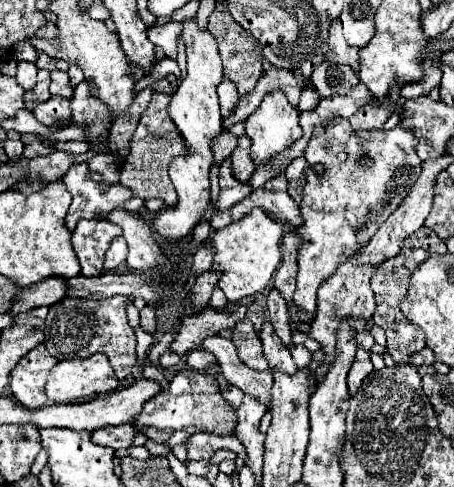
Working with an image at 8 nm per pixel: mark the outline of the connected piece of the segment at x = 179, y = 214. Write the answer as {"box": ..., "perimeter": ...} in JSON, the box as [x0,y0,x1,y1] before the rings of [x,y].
{"box":[153,18,223,242],"perimeter":[[[185,18],[183,20],[183,42],[185,42],[185,48],[187,48],[187,76],[181,80],[181,84],[177,86],[175,94],[171,96],[171,102],[169,102],[169,116],[171,120],[177,124],[179,132],[183,134],[185,138],[185,156],[179,156],[173,160],[173,164],[169,166],[169,176],[171,176],[171,182],[177,190],[177,196],[179,196],[179,202],[175,208],[165,208],[157,214],[155,222],[153,222],[153,228],[169,242],[177,242],[177,240],[185,240],[191,236],[191,230],[193,226],[201,220],[201,216],[205,214],[205,210],[209,208],[209,202],[211,202],[211,196],[209,196],[209,168],[211,168],[211,138],[215,138],[219,132],[221,132],[221,112],[219,112],[219,98],[217,98],[217,84],[221,82],[221,76],[223,76],[223,64],[221,64],[221,58],[219,58],[219,48],[217,48],[217,42],[213,38],[213,34],[205,28],[201,30],[197,26],[197,18]]]}

